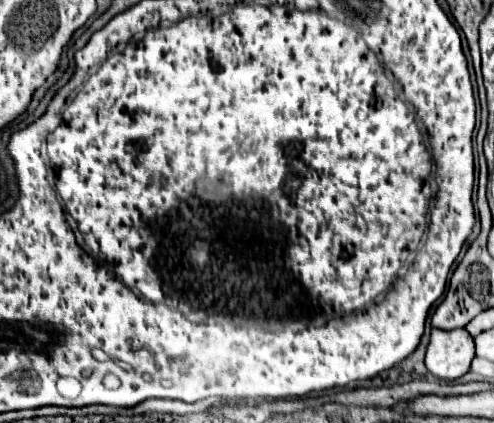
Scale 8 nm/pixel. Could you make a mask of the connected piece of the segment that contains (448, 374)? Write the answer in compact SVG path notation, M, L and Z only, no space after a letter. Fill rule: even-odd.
M432 329L426 351L426 367L440 379L454 381L462 377L474 359L474 339L466 329Z

